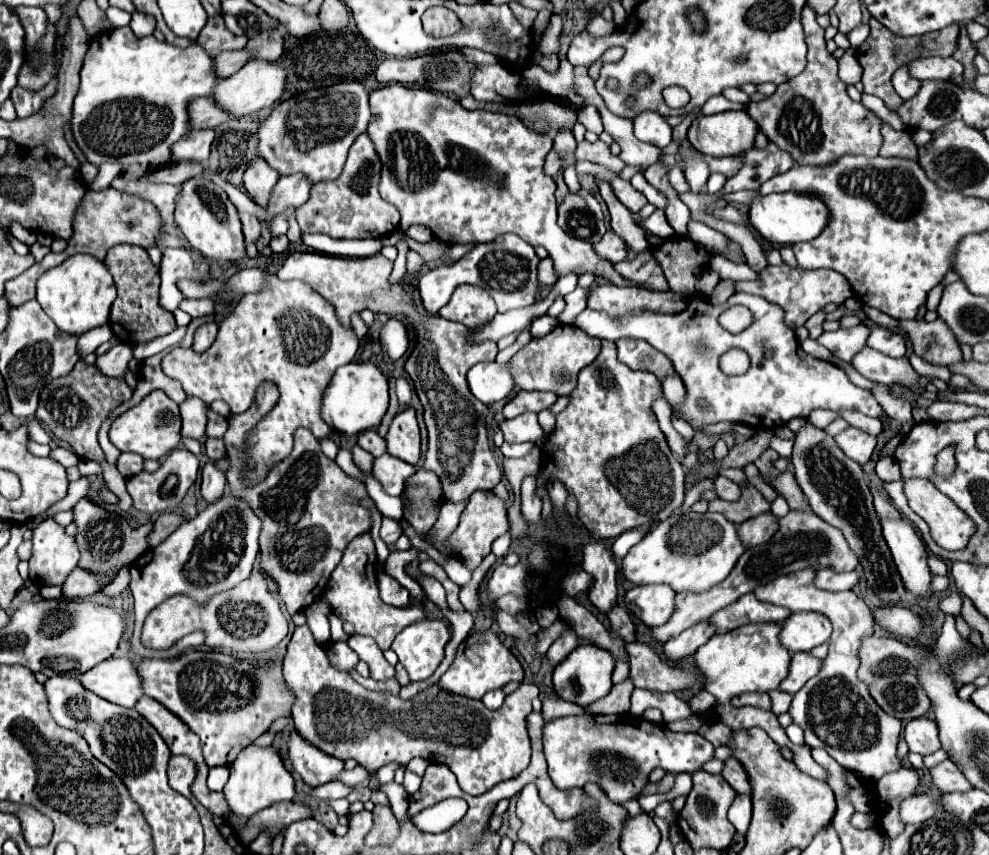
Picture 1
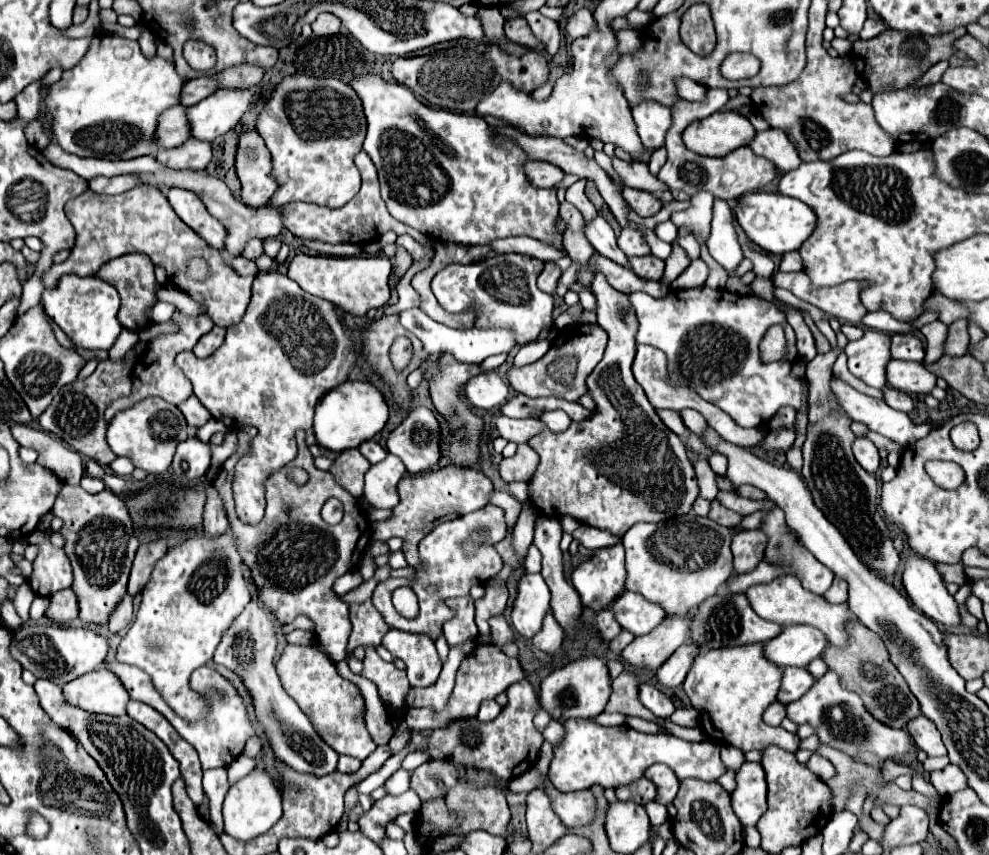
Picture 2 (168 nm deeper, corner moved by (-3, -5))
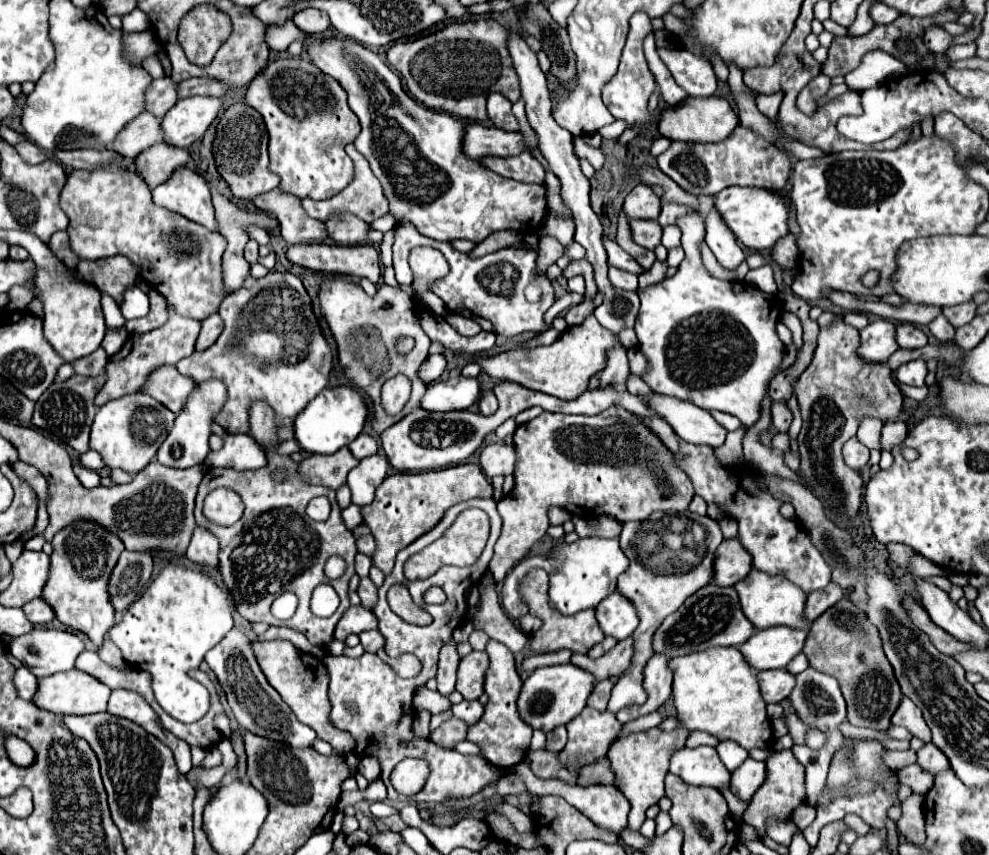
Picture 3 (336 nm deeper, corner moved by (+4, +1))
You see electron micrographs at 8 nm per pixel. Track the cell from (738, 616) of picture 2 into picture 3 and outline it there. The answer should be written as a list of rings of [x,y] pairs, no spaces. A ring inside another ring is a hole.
[[[711,584],[703,586],[703,590],[697,590],[683,602],[677,612],[663,620],[663,624],[653,634],[653,650],[667,658],[675,658],[713,646],[741,646],[755,632],[757,630],[753,628],[753,624],[743,616],[737,592],[733,588]]]

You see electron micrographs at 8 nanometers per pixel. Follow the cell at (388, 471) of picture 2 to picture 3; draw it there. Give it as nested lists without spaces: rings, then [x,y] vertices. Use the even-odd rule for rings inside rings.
[[[379,454],[359,460],[359,464],[347,476],[347,486],[351,490],[351,502],[357,506],[371,504],[375,490],[387,476],[389,468],[391,466],[389,466],[387,458],[379,456]]]

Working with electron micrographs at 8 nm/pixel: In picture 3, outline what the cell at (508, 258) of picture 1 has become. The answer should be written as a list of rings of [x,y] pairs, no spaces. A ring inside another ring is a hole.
[[[399,222],[397,228],[395,228],[395,244],[393,244],[393,268],[395,268],[395,276],[397,276],[399,284],[413,284],[413,272],[409,268],[407,256],[409,256],[409,250],[415,248],[415,246],[437,248],[447,258],[451,270],[445,278],[433,282],[431,290],[445,302],[445,306],[451,312],[465,312],[465,308],[467,308],[473,316],[481,316],[481,318],[491,322],[487,326],[489,332],[495,332],[495,334],[501,334],[501,336],[507,336],[507,338],[517,336],[517,334],[527,332],[527,330],[541,332],[545,328],[543,314],[553,306],[555,290],[553,290],[551,280],[545,274],[543,274],[543,278],[539,278],[539,274],[537,274],[537,252],[533,248],[529,248],[529,246],[511,246],[511,248],[503,248],[503,250],[497,250],[497,252],[481,256],[481,258],[469,258],[467,254],[455,250],[451,246],[451,242],[431,240],[431,238],[419,234],[419,230],[415,230],[415,226],[411,226],[411,222]]]

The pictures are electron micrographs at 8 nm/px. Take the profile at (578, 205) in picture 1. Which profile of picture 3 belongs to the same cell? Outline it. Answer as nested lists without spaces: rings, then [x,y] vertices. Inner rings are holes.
[[[603,238],[603,244],[605,244],[605,250],[609,254],[609,264],[619,268],[619,270],[627,270],[627,272],[633,272],[633,274],[643,274],[645,270],[641,270],[641,266],[627,254],[621,250],[621,246],[617,242],[609,242],[607,238]]]

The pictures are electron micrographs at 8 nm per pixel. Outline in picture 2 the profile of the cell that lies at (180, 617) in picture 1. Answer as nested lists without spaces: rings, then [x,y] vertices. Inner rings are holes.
[[[254,598],[246,604],[246,608],[234,620],[234,624],[224,632],[222,642],[214,652],[214,662],[242,676],[244,684],[252,692],[256,716],[262,722],[270,746],[280,762],[284,762],[290,768],[296,768],[298,772],[308,772],[314,776],[330,774],[336,770],[338,754],[316,734],[316,730],[312,728],[310,720],[304,716],[300,706],[282,688],[274,668],[276,644],[278,638],[276,638],[274,616],[270,610],[266,610],[266,604],[262,604],[260,598]]]

